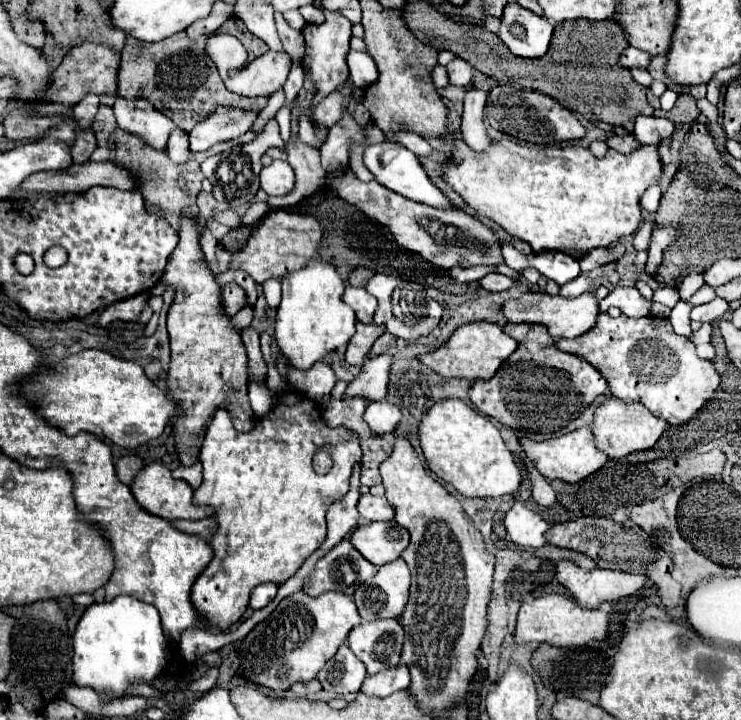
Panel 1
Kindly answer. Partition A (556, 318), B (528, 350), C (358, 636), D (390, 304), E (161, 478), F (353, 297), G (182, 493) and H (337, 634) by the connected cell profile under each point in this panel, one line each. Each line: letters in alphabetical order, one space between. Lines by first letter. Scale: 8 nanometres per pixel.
A
B
C
D
E G
F
H

